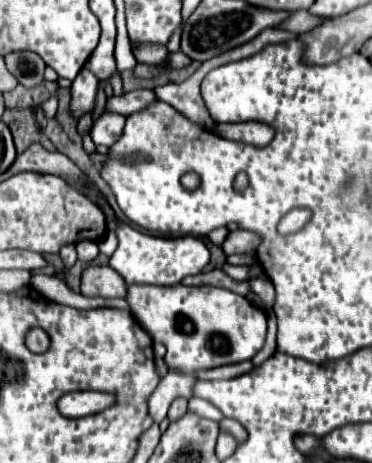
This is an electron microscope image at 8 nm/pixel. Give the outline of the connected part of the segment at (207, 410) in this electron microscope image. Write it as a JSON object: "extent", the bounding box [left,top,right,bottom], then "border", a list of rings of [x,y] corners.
{"extent":[189,398,223,422],"border":[[[191,398],[189,400],[189,412],[195,412],[195,414],[199,414],[203,418],[209,418],[209,420],[215,420],[215,422],[223,420],[221,410],[217,406],[213,406],[211,402],[203,400],[203,398]]]}

